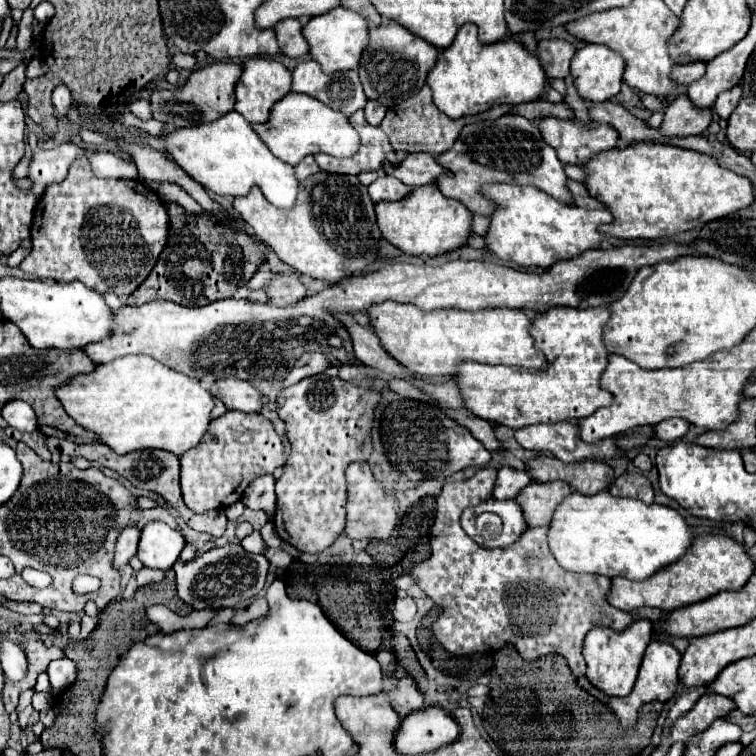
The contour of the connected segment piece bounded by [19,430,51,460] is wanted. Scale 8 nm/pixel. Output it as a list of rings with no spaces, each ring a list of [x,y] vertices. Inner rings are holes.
[[[35,430],[35,432],[31,432],[31,434],[27,434],[27,432],[19,432],[19,440],[23,438],[23,442],[31,448],[31,450],[35,450],[43,460],[51,460],[51,452],[47,450],[47,446],[45,446],[45,442],[43,442],[43,434],[39,432],[39,430]]]

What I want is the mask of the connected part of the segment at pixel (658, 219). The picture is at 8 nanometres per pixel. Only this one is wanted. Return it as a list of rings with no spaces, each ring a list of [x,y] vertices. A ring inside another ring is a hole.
[[[651,140],[595,154],[583,168],[587,192],[613,214],[613,221],[602,225],[600,232],[623,240],[657,240],[687,232],[747,208],[755,200],[751,180],[721,168],[715,158]]]

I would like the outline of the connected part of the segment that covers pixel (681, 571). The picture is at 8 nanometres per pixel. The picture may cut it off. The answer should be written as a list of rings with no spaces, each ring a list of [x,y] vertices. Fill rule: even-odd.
[[[717,534],[695,536],[695,542],[691,542],[691,550],[687,550],[687,558],[683,558],[683,562],[675,562],[675,566],[667,566],[667,570],[659,570],[659,574],[653,574],[651,578],[647,578],[647,582],[613,578],[607,600],[611,606],[627,612],[643,606],[671,612],[687,604],[701,602],[717,592],[739,590],[753,574],[753,568],[755,566],[749,554],[733,538],[717,536]]]

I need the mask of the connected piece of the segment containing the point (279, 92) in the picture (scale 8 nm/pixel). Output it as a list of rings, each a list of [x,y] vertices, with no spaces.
[[[251,58],[243,64],[243,74],[235,86],[235,110],[247,118],[247,122],[265,122],[269,118],[271,106],[279,102],[291,88],[291,72],[277,60],[271,58]]]

